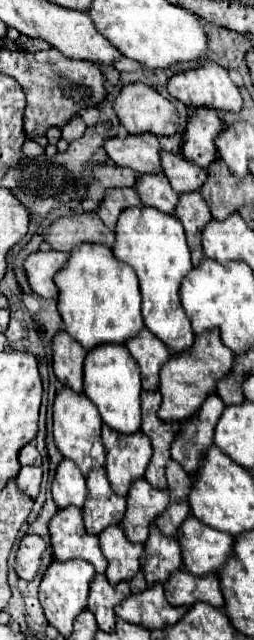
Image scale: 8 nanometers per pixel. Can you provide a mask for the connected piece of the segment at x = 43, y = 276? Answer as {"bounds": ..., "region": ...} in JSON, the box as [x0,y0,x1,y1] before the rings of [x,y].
{"bounds":[24,250,68,298],"region":[[[40,250],[26,258],[24,268],[32,290],[42,298],[58,298],[58,286],[54,284],[56,272],[66,264],[68,254],[58,250]]]}

